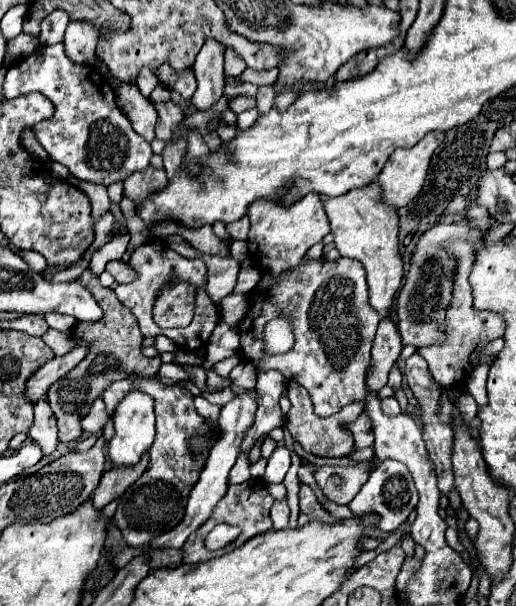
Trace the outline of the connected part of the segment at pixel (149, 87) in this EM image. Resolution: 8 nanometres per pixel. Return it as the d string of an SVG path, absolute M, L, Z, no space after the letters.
M142 68L142 74L140 74L138 78L140 78L140 80L136 80L136 84L138 84L140 92L144 92L146 98L152 94L152 90L154 90L156 86L164 86L164 84L156 78L156 74L154 74L152 70L144 70L144 68Z

